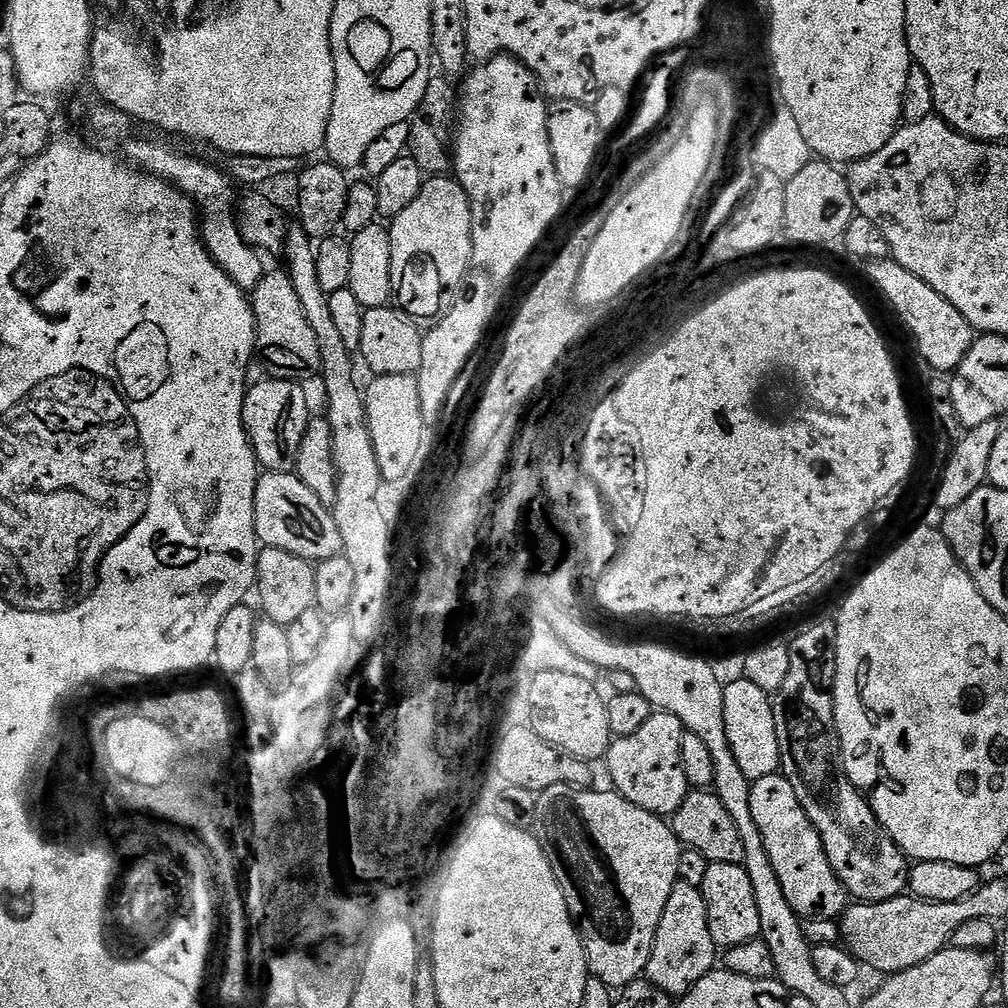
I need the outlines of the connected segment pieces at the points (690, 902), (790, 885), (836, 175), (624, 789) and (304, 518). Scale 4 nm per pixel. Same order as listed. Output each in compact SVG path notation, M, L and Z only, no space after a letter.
M677 882L670 894L670 902L666 902L666 910L662 910L662 922L658 922L646 978L658 990L679 998L685 996L706 973L713 971L717 964L718 949L710 938L704 896L700 889Z
M777 774L751 781L749 792L750 812L761 832L765 852L769 855L774 874L778 874L778 882L782 882L782 894L786 894L786 902L790 902L796 915L804 920L836 920L843 916L844 909L850 903L850 897L841 886L839 878L834 874L834 870L826 858L822 838L810 822L806 810L802 810L802 802L798 802L798 794L794 794L794 786L790 786L790 782L783 774Z
M816 158L810 160L798 174L785 183L786 208L783 235L786 238L788 236L790 241L804 246L822 246L843 239L844 232L856 215L856 211L849 193L847 177L835 168L837 167L833 163Z
M656 710L650 718L646 718L646 722L642 722L641 729L634 730L634 734L615 737L608 747L606 757L608 776L612 779L611 787L630 802L634 802L634 806L661 818L670 818L682 806L690 791L682 766L682 746L685 735L685 726L678 717Z
M265 471L257 479L254 494L254 522L256 523L256 538L261 545L281 548L309 562L329 560L341 555L344 546L340 527L336 525L335 515L330 511L329 505L322 503L318 494L314 494L314 490L310 490L310 486L303 484L299 476L292 472Z

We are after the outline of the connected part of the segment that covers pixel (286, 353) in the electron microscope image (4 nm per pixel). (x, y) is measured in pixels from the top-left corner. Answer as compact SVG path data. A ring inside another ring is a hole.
M265 271L264 277L251 289L250 303L256 319L256 352L267 375L278 380L297 382L308 382L311 376L319 377L318 338L314 338L314 330L310 330L306 314L302 314L302 302L298 302L298 294L294 294L287 271Z

